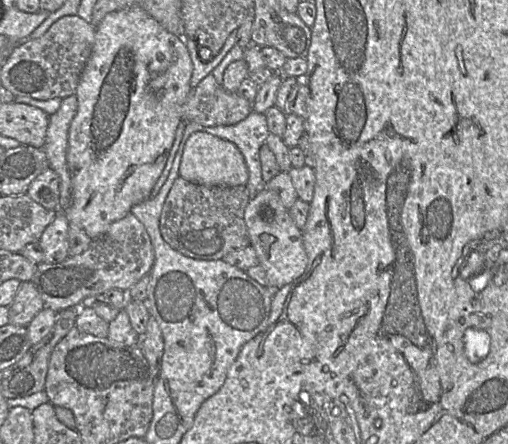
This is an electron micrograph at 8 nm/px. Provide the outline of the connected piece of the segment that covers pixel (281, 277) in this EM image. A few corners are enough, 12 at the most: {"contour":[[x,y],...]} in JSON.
{"contour":[[276,192],[250,199],[250,245],[274,289],[306,272],[302,231]]}

